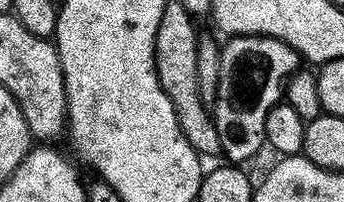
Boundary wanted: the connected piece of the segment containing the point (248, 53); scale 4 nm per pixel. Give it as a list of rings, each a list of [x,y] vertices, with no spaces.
[[[234,36],[225,42],[218,62],[218,90],[216,102],[214,104],[213,101],[212,104],[212,115],[220,137],[223,157],[226,156],[229,163],[244,164],[244,161],[256,155],[261,147],[265,147],[268,114],[281,101],[285,83],[291,73],[298,70],[302,59],[287,43],[271,36]]]

